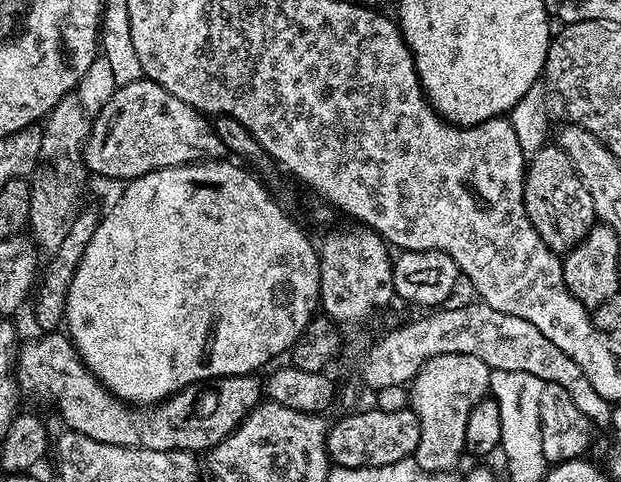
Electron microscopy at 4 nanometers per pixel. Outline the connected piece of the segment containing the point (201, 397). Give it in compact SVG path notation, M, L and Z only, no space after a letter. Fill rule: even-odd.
M65 331L47 332L39 335L39 340L30 340L21 345L16 357L16 379L23 393L35 396L38 400L51 400L62 411L65 427L72 432L84 434L84 438L96 438L96 442L108 442L112 446L125 448L147 448L161 452L205 453L219 444L246 415L258 407L264 396L264 388L257 375L223 376L205 382L184 386L161 404L150 406L131 406L119 396L113 396L94 375L92 370L78 357L74 343Z

